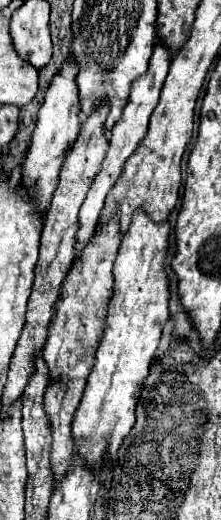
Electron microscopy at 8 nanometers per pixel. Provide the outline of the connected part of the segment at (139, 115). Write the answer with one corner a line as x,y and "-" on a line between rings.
159,42
159,44
155,46
155,50
153,50
151,60
149,60
149,70
147,70
143,76
139,76
139,78
131,84
129,102
125,104
121,118
117,120
117,124
115,124
113,130
111,130
111,138
109,138
111,146
109,146
109,152
105,154
103,168
101,168
99,174
95,176
95,182
93,182
93,186
91,186
91,190
89,190
89,194
87,194
87,198
85,198
85,202
83,202
83,206
81,206
81,212
79,212
79,224
81,224
81,226
79,226
79,234
77,234
75,256
79,256
79,252
85,248
87,240
89,240
89,236
91,236
91,232
93,232
97,220
99,220
99,214
101,214
101,210
103,210
105,196
107,196
107,192
111,190
111,186
115,184
117,176
121,174
121,168
123,168
125,160
131,156
131,152
139,146
139,142
141,142
143,136
147,134
149,116
151,116
153,108
155,108
157,102
159,102
159,92
161,92
163,82
165,82
165,76
167,76
167,72
169,72
169,62
171,62
171,54
169,54
167,46
165,46
163,42

